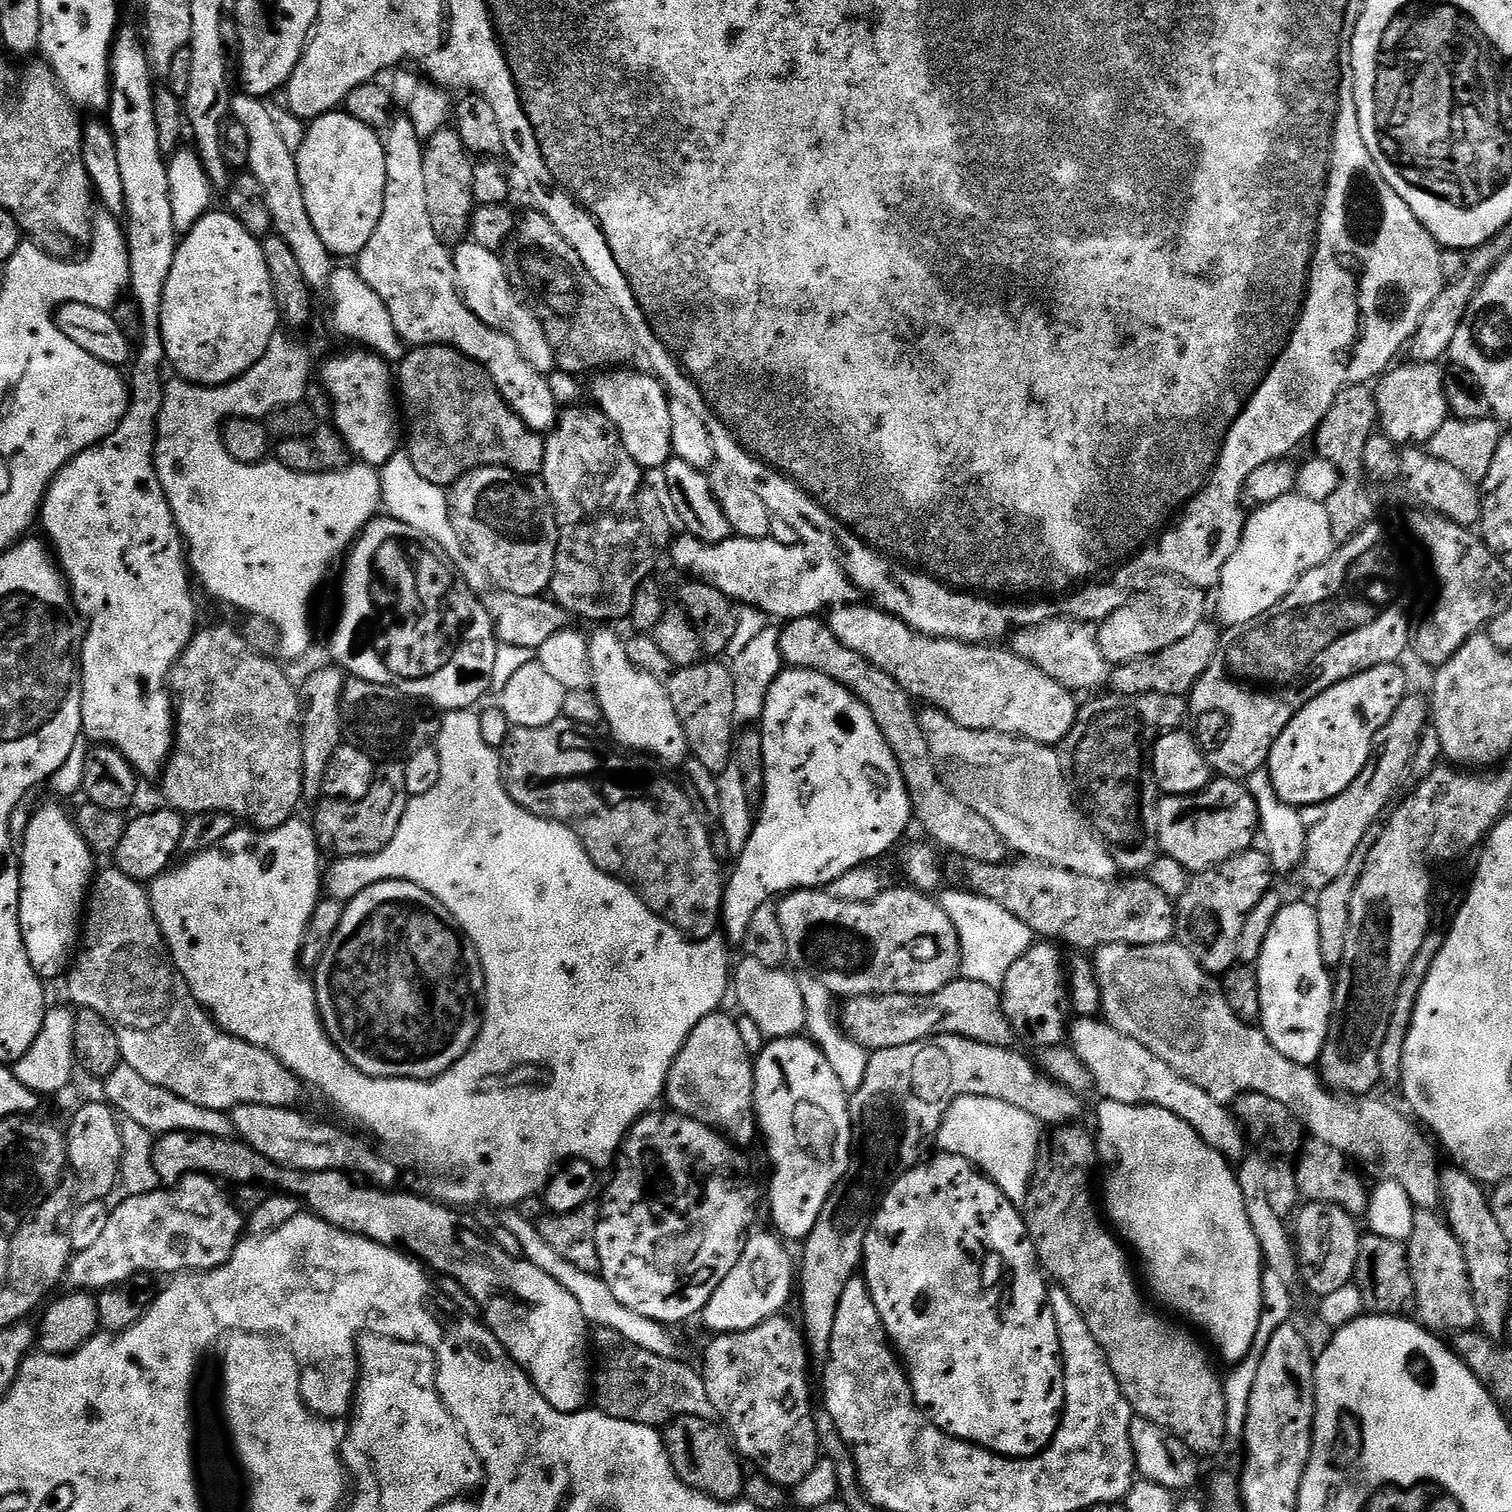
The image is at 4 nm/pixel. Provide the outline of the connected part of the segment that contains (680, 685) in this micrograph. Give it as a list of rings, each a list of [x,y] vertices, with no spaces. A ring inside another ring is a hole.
[[[701,662],[692,665],[691,668],[676,668],[673,676],[666,680],[668,697],[674,706],[674,710],[680,719],[682,730],[686,734],[690,745],[691,755],[706,770],[717,774],[725,772],[734,760],[734,734],[732,736],[732,727],[738,724],[736,718],[736,703],[734,702],[734,678],[732,677],[731,667],[724,662]]]

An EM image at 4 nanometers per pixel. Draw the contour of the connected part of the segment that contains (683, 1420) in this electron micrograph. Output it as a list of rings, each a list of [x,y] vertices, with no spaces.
[[[678,1416],[669,1419],[662,1432],[668,1457],[678,1478],[682,1478],[687,1488],[693,1488],[695,1492],[701,1492],[715,1500],[739,1501],[744,1494],[745,1465],[731,1439],[710,1421],[711,1419],[703,1416]]]

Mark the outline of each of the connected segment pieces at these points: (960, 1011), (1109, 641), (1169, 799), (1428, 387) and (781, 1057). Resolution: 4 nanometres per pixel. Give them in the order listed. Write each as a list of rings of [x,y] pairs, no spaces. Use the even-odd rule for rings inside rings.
[[[963,978],[951,980],[934,994],[911,996],[853,996],[843,1005],[838,1019],[848,1037],[864,1048],[877,1052],[883,1048],[906,1046],[910,1042],[928,1040],[931,1036],[965,1036],[999,1048],[1012,1048],[1018,1037],[1006,1014],[999,991],[982,982]]]
[[[1176,578],[1165,579],[1165,584],[1156,584],[1145,592],[1133,595],[1114,614],[1110,614],[1099,625],[1096,641],[1107,658],[1109,665],[1119,666],[1150,654],[1158,654],[1158,650],[1166,650],[1166,646],[1174,646],[1174,642],[1182,642],[1186,634],[1194,634],[1198,625],[1205,623],[1204,611],[1209,611],[1210,600],[1205,589],[1193,588],[1187,582]]]
[[[1216,778],[1207,788],[1200,792],[1191,792],[1188,796],[1165,795],[1158,806],[1158,842],[1160,851],[1165,856],[1174,858],[1174,862],[1182,862],[1189,874],[1199,874],[1226,862],[1230,858],[1240,856],[1249,851],[1258,840],[1260,832],[1260,815],[1258,802],[1254,798],[1247,783],[1227,778]]]
[[[1407,363],[1401,368],[1385,371],[1375,385],[1378,424],[1383,435],[1390,437],[1395,444],[1424,446],[1450,418],[1448,399],[1444,393],[1446,372],[1440,369],[1439,363]]]
[[[803,1035],[787,1036],[784,1040],[773,1040],[765,1043],[764,1049],[759,1056],[755,1057],[754,1067],[756,1070],[756,1085],[754,1086],[754,1098],[756,1100],[756,1122],[759,1135],[762,1140],[768,1143],[768,1156],[772,1159],[772,1168],[776,1173],[772,1176],[772,1189],[768,1192],[768,1200],[772,1203],[772,1220],[776,1223],[775,1231],[779,1233],[785,1241],[797,1240],[803,1242],[814,1230],[830,1194],[840,1185],[840,1180],[848,1172],[848,1163],[852,1157],[852,1123],[848,1113],[849,1093],[845,1092],[842,1082],[838,1082],[838,1074],[834,1074],[834,1069],[830,1062],[822,1054],[822,1050],[817,1044],[812,1043],[811,1039]]]

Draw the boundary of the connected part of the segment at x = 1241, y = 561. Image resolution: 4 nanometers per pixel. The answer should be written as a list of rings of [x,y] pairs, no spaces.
[[[1293,494],[1259,505],[1253,512],[1247,517],[1244,537],[1238,550],[1230,554],[1214,592],[1214,612],[1216,608],[1219,623],[1228,628],[1237,628],[1278,606],[1305,574],[1331,560],[1338,544],[1332,536],[1327,507],[1321,501]]]

